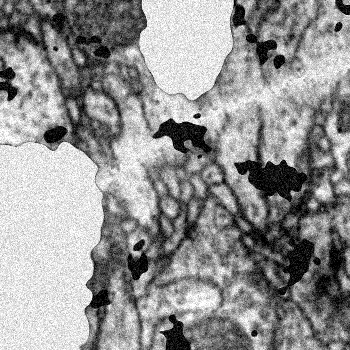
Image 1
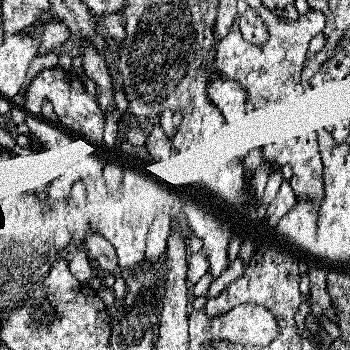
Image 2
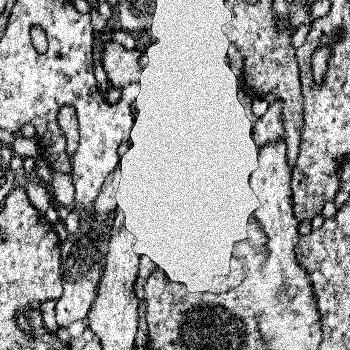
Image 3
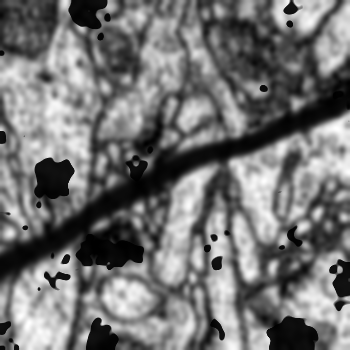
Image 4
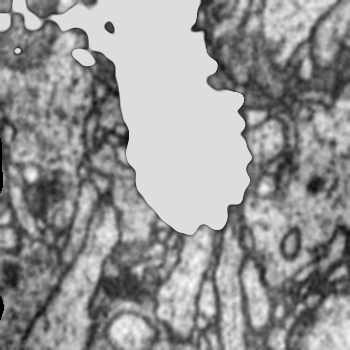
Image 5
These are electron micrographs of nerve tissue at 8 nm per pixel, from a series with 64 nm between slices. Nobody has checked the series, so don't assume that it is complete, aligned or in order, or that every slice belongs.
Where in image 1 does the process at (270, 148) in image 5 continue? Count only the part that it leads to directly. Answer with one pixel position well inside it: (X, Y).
(98, 106)

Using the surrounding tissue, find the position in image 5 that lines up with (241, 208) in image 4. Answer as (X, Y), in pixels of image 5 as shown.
(250, 251)

